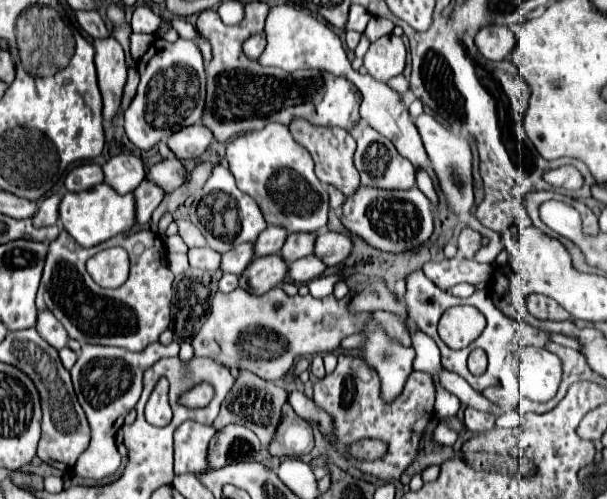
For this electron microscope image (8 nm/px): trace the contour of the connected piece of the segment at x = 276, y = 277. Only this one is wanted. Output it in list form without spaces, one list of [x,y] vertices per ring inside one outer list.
[[[269,255],[269,257],[255,257],[249,269],[245,269],[243,277],[247,279],[247,287],[255,295],[261,295],[277,287],[281,281],[285,281],[287,273],[289,273],[287,261],[279,255]]]

